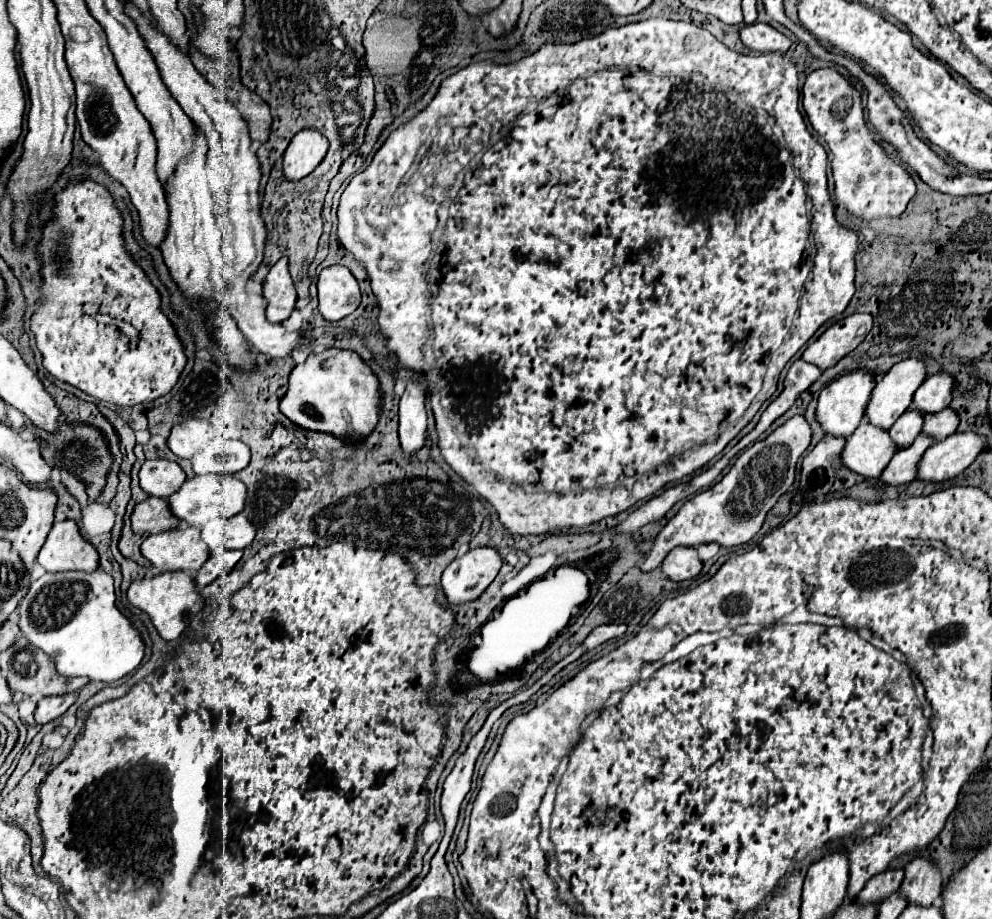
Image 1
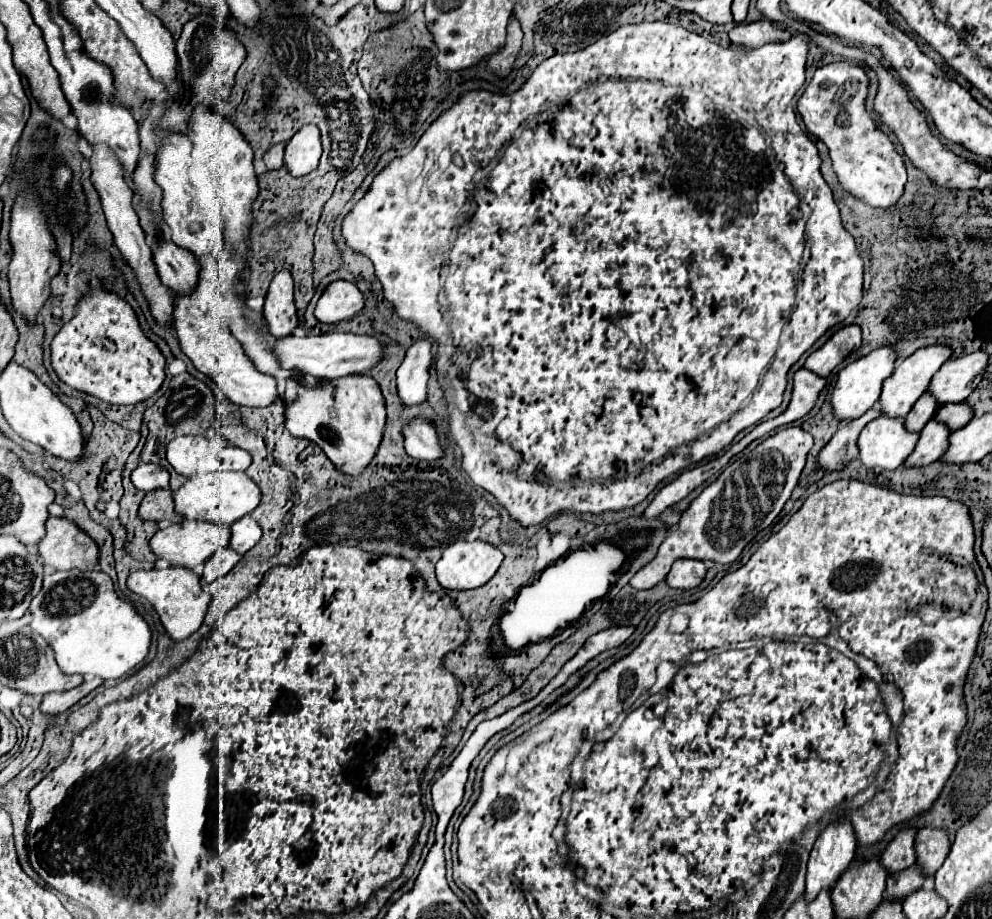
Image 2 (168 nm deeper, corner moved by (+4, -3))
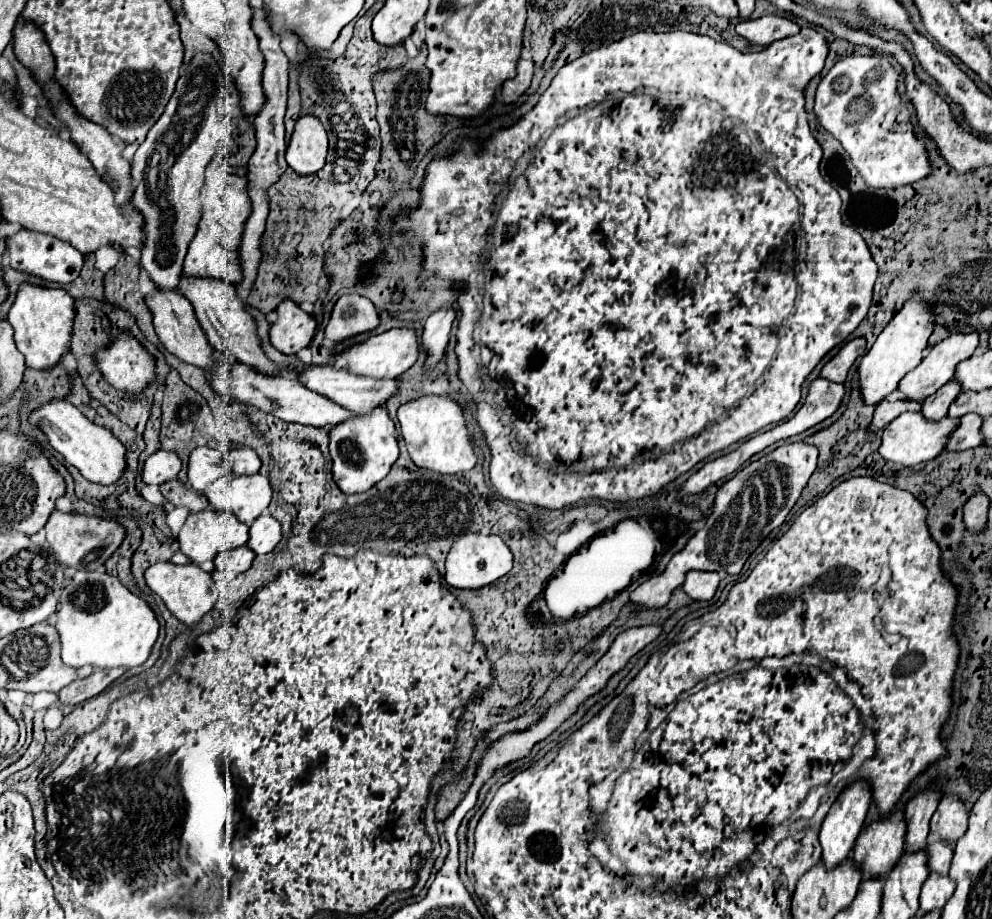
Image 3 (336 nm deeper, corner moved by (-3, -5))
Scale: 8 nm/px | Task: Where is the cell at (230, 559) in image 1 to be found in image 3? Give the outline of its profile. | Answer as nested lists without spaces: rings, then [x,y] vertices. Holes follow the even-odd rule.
[[[242,545],[242,547],[236,547],[232,551],[224,551],[216,557],[216,569],[218,571],[234,571],[234,573],[244,573],[250,565],[252,565],[252,559],[254,559],[254,553]]]

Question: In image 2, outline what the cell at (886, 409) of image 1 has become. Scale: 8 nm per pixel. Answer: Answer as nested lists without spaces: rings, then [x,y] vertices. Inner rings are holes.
[[[929,345],[919,351],[915,351],[911,357],[907,357],[903,363],[897,365],[895,373],[883,381],[883,393],[881,393],[881,411],[883,415],[907,415],[915,401],[927,391],[933,375],[939,371],[939,367],[951,357],[951,347],[949,345]]]

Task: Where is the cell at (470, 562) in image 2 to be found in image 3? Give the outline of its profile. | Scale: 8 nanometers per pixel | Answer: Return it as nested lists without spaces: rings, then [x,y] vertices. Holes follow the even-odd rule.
[[[466,533],[462,535],[446,557],[446,583],[456,589],[480,589],[504,577],[512,569],[512,553],[508,545],[498,535],[478,535]]]

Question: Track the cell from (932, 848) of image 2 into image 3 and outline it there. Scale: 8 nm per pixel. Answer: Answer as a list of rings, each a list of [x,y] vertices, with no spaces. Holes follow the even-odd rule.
[[[944,795],[938,803],[936,813],[932,815],[930,831],[938,835],[944,843],[954,845],[966,833],[966,821],[968,813],[964,803],[958,797]]]

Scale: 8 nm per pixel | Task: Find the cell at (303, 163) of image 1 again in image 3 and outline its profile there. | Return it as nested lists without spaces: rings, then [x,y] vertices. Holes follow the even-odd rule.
[[[314,115],[300,117],[286,149],[288,165],[300,175],[312,175],[324,167],[326,153],[328,137],[324,125]]]

